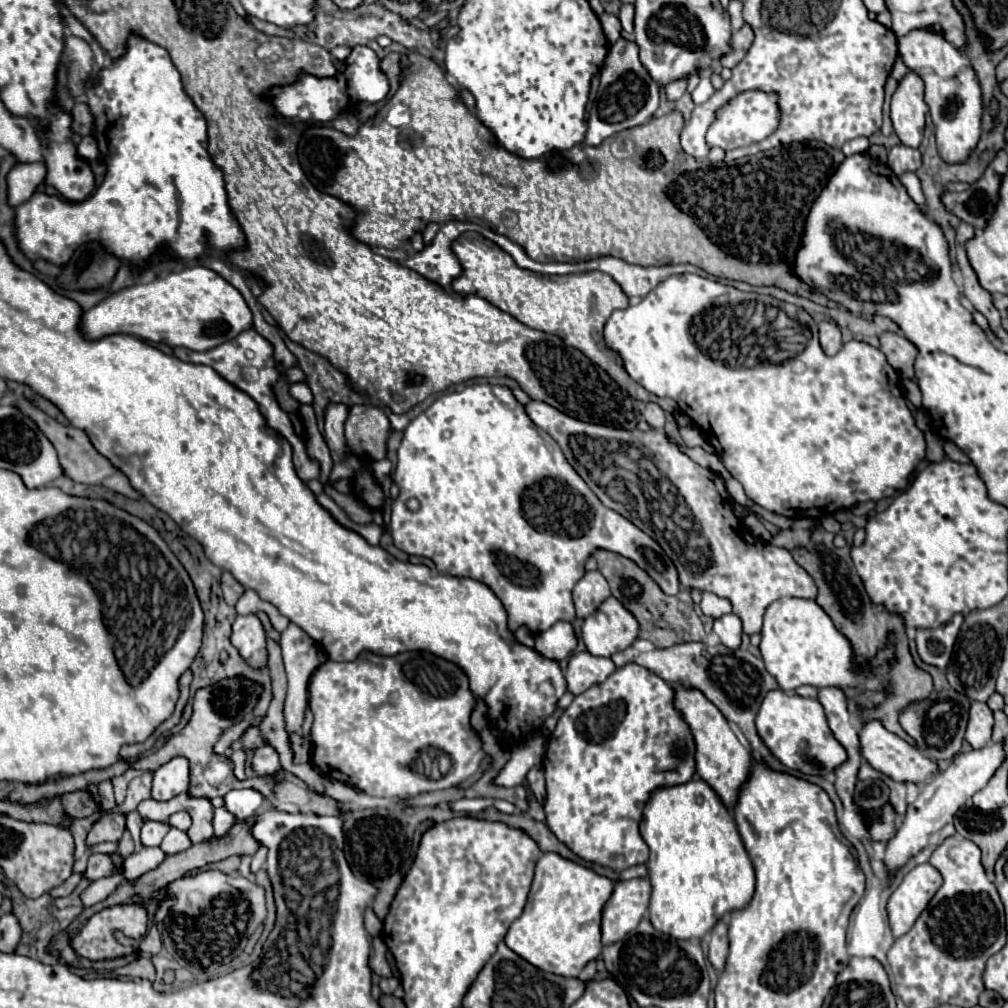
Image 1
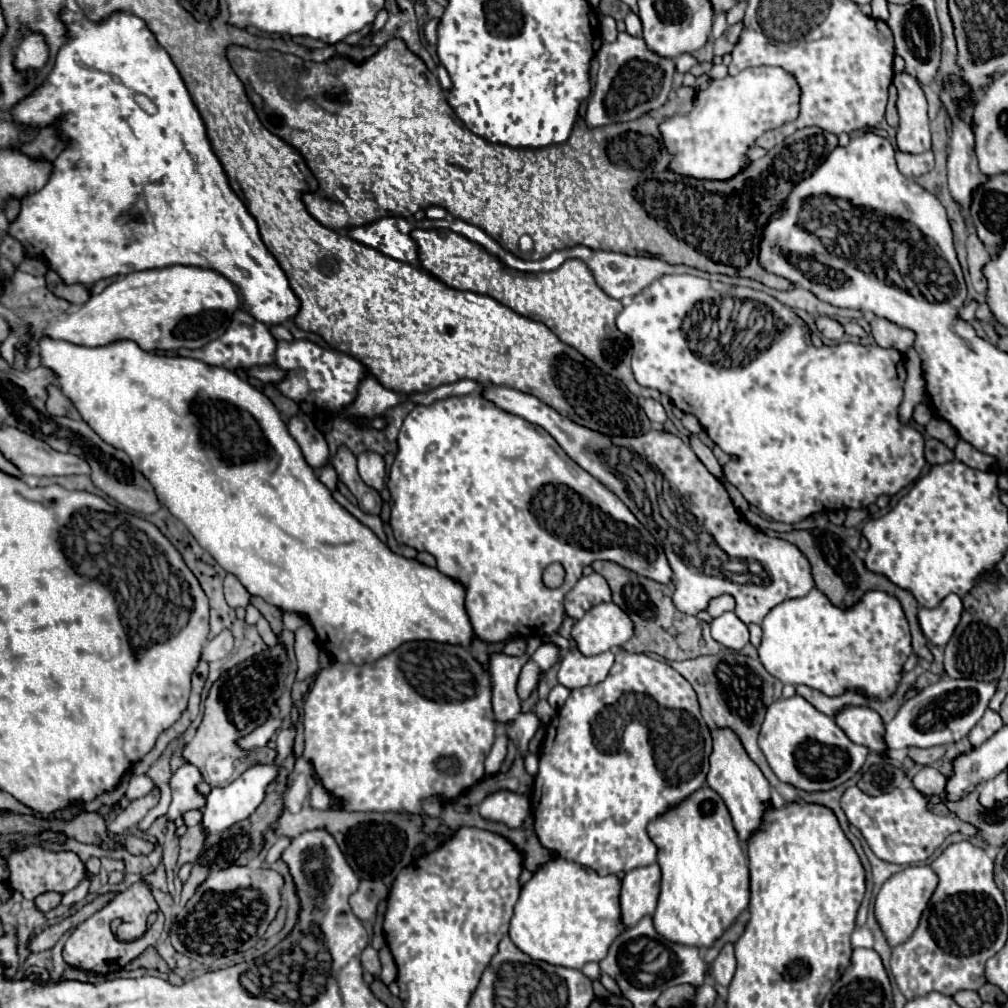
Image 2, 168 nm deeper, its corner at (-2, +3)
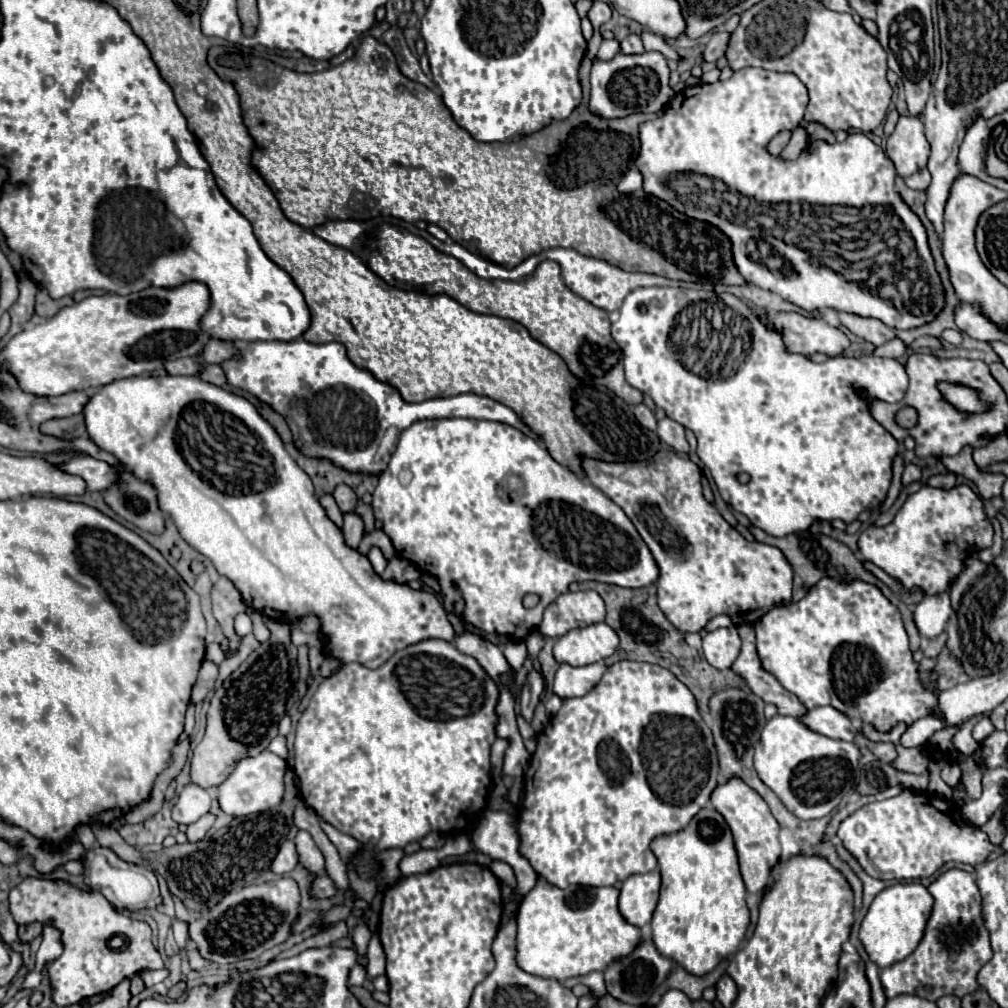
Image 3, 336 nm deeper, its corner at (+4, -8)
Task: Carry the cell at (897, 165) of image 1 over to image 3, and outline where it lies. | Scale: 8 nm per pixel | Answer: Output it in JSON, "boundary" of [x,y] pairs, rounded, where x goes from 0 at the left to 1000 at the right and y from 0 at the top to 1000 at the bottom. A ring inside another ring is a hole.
{"boundary":[[[914,169],[912,173],[906,173],[904,177],[898,177],[898,183],[906,188],[920,188],[920,185],[924,183],[924,173],[922,173],[922,169]]]}

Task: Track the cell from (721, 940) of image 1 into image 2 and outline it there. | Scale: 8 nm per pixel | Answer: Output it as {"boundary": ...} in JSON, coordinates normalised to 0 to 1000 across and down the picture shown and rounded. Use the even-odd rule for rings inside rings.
{"boundary":[[[719,936],[715,945],[707,953],[707,969],[713,977],[723,977],[729,965],[729,947],[727,947],[727,936]]]}

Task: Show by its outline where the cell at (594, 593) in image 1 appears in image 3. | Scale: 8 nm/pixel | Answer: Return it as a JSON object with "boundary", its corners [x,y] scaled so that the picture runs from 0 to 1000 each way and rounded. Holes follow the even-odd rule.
{"boundary":[[[590,585],[557,589],[547,601],[543,601],[535,627],[539,631],[555,633],[568,623],[580,623],[600,615],[600,601]]]}

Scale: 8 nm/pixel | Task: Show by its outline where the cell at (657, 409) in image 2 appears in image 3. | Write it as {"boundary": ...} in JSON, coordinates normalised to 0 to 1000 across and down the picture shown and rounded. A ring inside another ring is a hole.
{"boundary":[[[632,401],[632,403],[630,403],[630,415],[634,417],[636,423],[640,423],[640,425],[644,425],[644,427],[650,427],[650,425],[652,425],[652,417],[650,417],[648,409],[646,409],[640,401]]]}

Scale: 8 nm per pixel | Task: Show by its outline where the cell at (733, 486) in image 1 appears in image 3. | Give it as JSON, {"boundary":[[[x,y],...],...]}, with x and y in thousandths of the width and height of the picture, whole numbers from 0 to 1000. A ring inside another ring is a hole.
{"boundary":[[[658,415],[652,419],[652,431],[670,448],[676,448],[676,442],[684,442],[680,437],[680,425],[666,415]]]}

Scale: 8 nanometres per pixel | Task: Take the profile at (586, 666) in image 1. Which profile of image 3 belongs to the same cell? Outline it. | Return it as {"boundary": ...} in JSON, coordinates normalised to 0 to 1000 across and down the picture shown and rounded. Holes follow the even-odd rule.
{"boundary":[[[598,657],[582,659],[582,661],[576,661],[576,663],[557,659],[557,663],[551,669],[549,687],[557,692],[578,690],[596,675],[600,665],[602,665],[602,661]]]}

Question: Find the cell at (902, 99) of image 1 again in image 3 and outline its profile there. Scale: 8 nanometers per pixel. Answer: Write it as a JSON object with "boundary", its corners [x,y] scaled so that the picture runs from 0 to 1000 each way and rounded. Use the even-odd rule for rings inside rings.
{"boundary":[[[894,115],[886,133],[880,137],[878,151],[894,177],[916,169],[922,157],[922,141],[916,133],[914,119],[908,115]]]}

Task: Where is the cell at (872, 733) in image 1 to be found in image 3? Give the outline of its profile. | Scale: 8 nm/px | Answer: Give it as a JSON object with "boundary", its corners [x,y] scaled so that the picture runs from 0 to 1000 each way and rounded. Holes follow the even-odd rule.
{"boundary":[[[813,700],[813,702],[801,704],[793,714],[807,726],[813,726],[822,732],[846,736],[850,730],[850,724],[844,718],[844,714],[832,704],[828,704],[826,700]]]}

